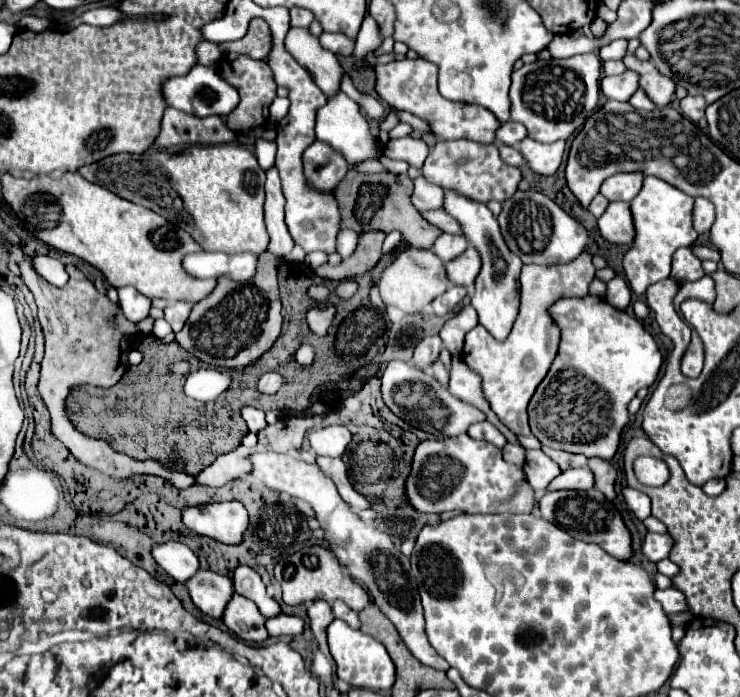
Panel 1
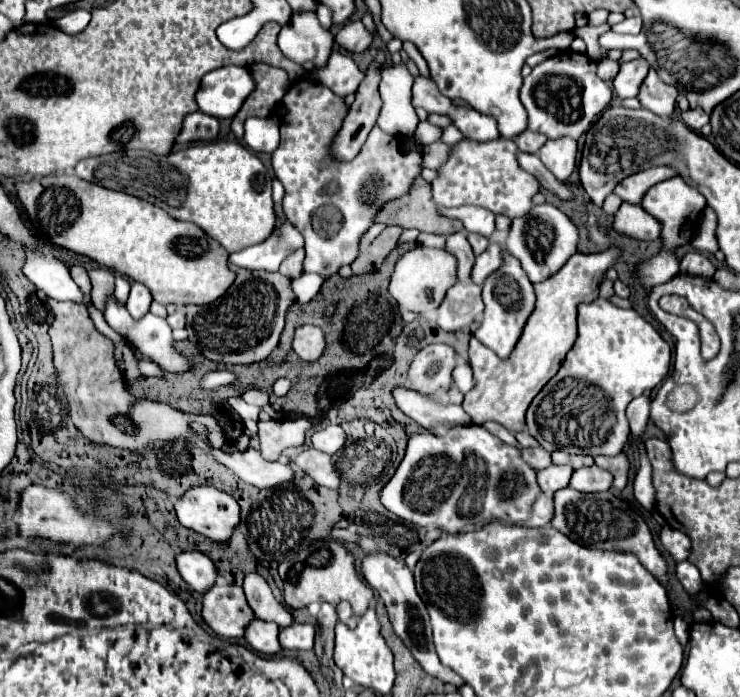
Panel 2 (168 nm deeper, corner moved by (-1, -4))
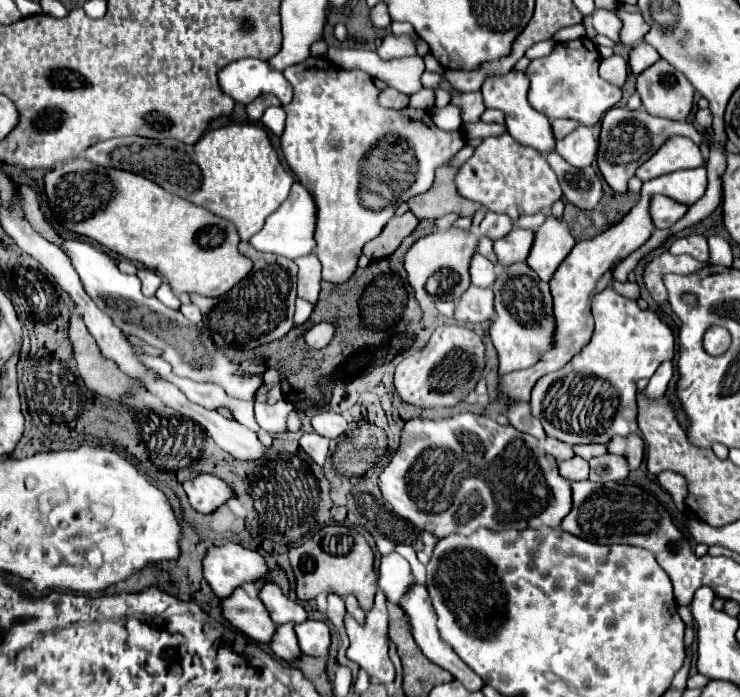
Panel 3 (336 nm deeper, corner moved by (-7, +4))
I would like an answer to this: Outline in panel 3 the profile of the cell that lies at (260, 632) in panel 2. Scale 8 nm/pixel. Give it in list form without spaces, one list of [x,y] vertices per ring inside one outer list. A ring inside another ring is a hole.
[[[284,624],[284,626],[278,626],[274,638],[272,638],[272,652],[286,660],[286,662],[294,662],[302,656],[302,650],[298,648],[298,640],[296,640],[296,632],[294,632],[294,626],[292,624]]]

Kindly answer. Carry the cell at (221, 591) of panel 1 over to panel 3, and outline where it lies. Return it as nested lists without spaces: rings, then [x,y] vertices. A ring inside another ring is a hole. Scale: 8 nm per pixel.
[[[242,588],[234,590],[230,598],[222,600],[222,614],[232,626],[256,642],[270,644],[272,634],[276,632],[276,624],[270,620],[264,604],[258,598],[250,598]]]

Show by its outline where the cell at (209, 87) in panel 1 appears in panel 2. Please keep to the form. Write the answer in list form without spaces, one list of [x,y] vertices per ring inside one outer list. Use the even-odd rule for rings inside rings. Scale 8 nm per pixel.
[[[224,66],[202,78],[196,104],[198,110],[208,116],[232,118],[252,90],[254,80],[244,66]]]

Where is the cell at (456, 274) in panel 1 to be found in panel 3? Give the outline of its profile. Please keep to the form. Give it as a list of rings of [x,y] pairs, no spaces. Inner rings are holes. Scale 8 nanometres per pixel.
[[[514,226],[514,230],[508,236],[494,242],[494,252],[498,256],[498,262],[502,266],[526,262],[532,242],[534,242],[534,230],[524,230]]]

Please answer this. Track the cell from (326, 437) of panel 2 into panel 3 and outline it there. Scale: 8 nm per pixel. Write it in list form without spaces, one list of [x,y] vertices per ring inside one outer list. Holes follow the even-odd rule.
[[[322,410],[322,412],[318,412],[318,414],[312,416],[312,428],[318,434],[322,434],[324,438],[334,440],[334,438],[340,438],[340,436],[346,434],[348,422],[340,414],[336,414],[336,412]]]

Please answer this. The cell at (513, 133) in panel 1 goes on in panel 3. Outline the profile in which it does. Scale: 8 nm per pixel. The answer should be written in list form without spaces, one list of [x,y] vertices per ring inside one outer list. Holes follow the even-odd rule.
[[[554,120],[554,136],[556,140],[564,138],[566,134],[570,134],[572,130],[576,130],[580,126],[580,122],[572,122],[572,120]]]

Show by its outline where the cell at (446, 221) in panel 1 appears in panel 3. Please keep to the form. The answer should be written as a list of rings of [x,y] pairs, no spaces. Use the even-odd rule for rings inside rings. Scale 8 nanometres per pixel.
[[[480,238],[480,242],[478,242],[478,252],[480,252],[484,258],[488,258],[490,262],[494,262],[494,264],[498,266],[496,254],[494,254],[494,250],[492,250],[492,240],[490,240],[490,238]]]

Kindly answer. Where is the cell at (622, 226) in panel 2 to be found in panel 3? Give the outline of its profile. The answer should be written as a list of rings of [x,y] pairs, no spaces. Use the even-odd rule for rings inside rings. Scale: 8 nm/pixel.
[[[654,196],[652,204],[650,204],[650,214],[654,220],[654,226],[658,230],[666,230],[672,228],[686,212],[688,212],[688,204],[680,204],[668,196]]]

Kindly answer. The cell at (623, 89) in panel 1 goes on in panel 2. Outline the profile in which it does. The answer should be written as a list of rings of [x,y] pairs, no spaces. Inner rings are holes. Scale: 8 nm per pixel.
[[[644,58],[624,62],[620,66],[618,76],[614,78],[614,92],[618,94],[618,98],[636,98],[646,74],[648,74],[648,62]]]

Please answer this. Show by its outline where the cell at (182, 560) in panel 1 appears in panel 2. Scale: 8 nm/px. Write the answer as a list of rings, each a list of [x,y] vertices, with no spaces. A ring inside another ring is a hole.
[[[180,552],[176,554],[176,568],[182,580],[196,592],[206,592],[216,580],[214,562],[202,552]]]

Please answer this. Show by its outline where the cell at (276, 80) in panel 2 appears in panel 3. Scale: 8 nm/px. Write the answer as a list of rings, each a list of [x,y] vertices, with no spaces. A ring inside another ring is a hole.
[[[258,96],[254,102],[250,102],[250,104],[246,106],[248,118],[254,120],[254,122],[258,122],[268,106],[280,106],[280,100],[278,100],[276,96]]]

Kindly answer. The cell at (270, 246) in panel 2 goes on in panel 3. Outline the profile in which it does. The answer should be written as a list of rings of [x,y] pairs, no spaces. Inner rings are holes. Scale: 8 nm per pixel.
[[[296,182],[290,190],[290,196],[280,204],[276,212],[272,212],[266,218],[262,230],[254,234],[254,238],[250,238],[250,244],[260,252],[272,252],[272,254],[280,254],[290,260],[296,260],[300,256],[308,256],[314,252],[316,248],[314,230],[316,230],[316,202],[312,194]]]

